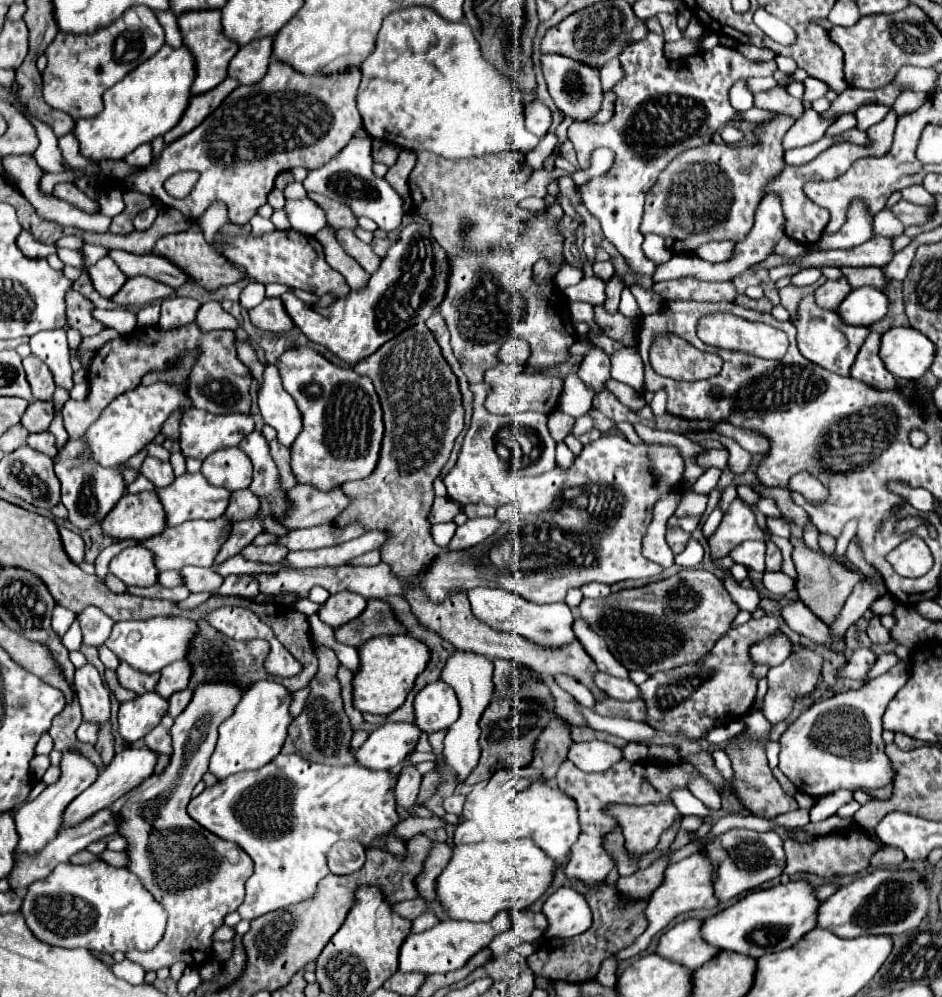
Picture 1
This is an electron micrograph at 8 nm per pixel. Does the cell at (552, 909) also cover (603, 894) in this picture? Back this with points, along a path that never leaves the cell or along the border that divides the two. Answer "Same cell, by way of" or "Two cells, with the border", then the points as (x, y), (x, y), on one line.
Two cells, with the border (544, 938), (565, 939), (575, 937), (587, 931), (593, 923), (593, 915), (586, 898), (582, 893), (569, 886)

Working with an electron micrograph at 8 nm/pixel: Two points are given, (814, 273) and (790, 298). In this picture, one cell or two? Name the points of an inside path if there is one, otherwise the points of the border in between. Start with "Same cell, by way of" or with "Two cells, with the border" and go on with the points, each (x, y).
Two cells, with the border (791, 283), (793, 285), (798, 285), (799, 287), (804, 287), (804, 285), (812, 285), (812, 283), (816, 283), (817, 280), (823, 277)

